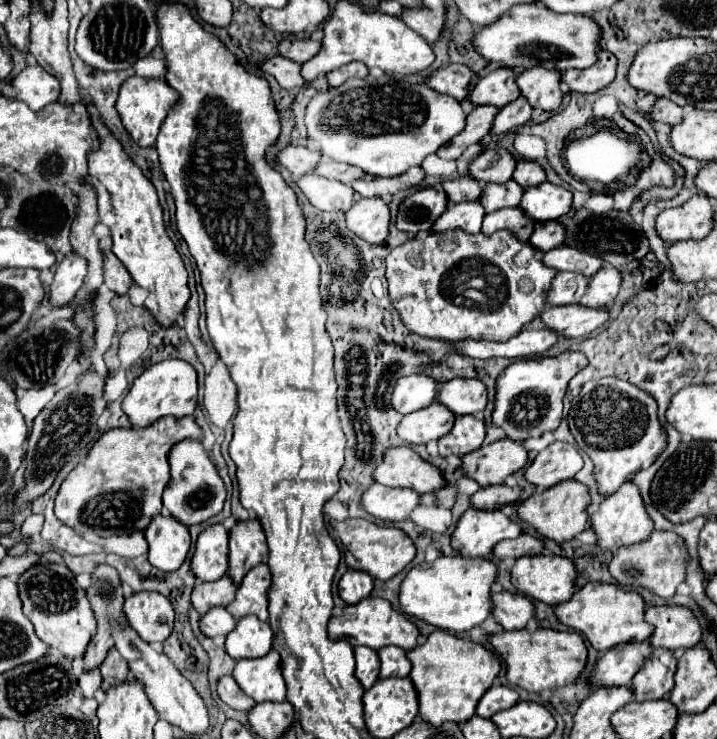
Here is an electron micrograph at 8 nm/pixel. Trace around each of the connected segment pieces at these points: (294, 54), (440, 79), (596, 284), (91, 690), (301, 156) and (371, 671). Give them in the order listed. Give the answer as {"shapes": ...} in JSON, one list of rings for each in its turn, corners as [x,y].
{"shapes":[[[[286,36],[284,40],[278,42],[278,52],[284,58],[290,58],[298,64],[304,64],[312,56],[318,54],[320,42],[310,40],[310,38],[296,38],[296,36]]],[[[448,64],[442,66],[438,70],[434,70],[428,78],[426,84],[430,88],[434,88],[440,94],[452,96],[456,100],[464,100],[466,92],[478,82],[478,76],[474,72],[470,72],[470,68],[466,68],[464,64]]],[[[604,266],[590,278],[588,290],[578,304],[586,308],[606,308],[616,298],[618,288],[620,288],[618,272],[614,272],[614,268],[610,266]]],[[[96,670],[96,672],[82,672],[80,678],[78,678],[78,686],[80,686],[84,698],[94,698],[96,690],[100,690],[98,670]]],[[[286,146],[276,154],[276,162],[282,168],[288,168],[294,178],[304,176],[306,172],[312,172],[318,160],[320,160],[320,152],[310,150],[306,146]]],[[[356,646],[354,656],[356,656],[356,672],[354,674],[360,680],[362,688],[368,690],[378,680],[378,664],[380,664],[378,654],[372,648]]]]}

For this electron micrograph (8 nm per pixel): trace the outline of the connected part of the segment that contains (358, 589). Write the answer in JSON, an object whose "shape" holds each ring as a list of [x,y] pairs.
{"shape":[[[348,570],[338,584],[338,594],[346,604],[356,604],[362,598],[370,596],[372,584],[374,584],[374,580],[370,578],[370,574],[358,572],[358,570]]]}

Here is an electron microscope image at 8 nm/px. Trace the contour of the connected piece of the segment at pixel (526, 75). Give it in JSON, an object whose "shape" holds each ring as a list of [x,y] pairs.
{"shape":[[[528,68],[516,76],[516,84],[532,108],[558,110],[562,102],[560,72],[546,72],[546,68]]]}

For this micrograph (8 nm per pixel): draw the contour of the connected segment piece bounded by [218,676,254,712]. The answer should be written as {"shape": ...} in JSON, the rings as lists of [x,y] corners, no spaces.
{"shape":[[[222,676],[218,680],[218,696],[224,704],[228,704],[234,710],[242,710],[248,712],[254,706],[254,700],[250,700],[250,696],[246,696],[238,684],[234,684],[232,676]]]}

